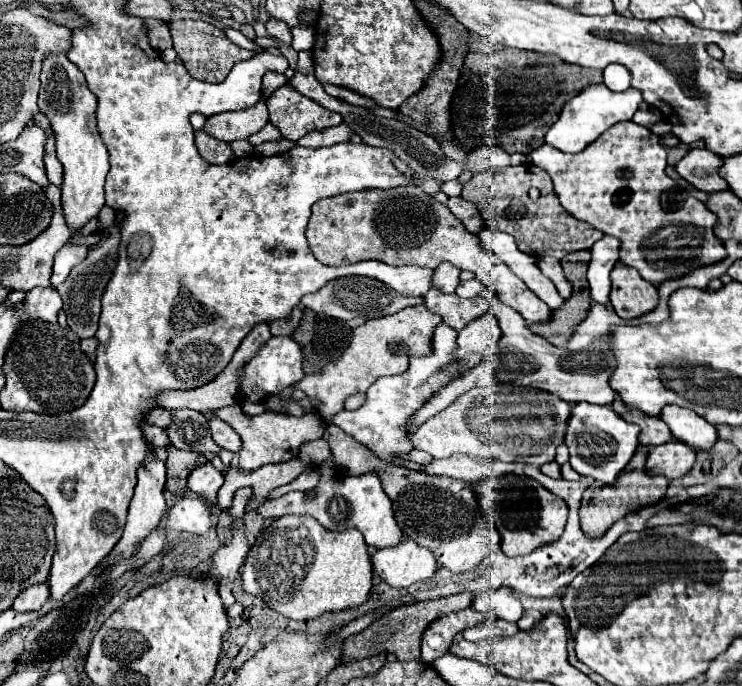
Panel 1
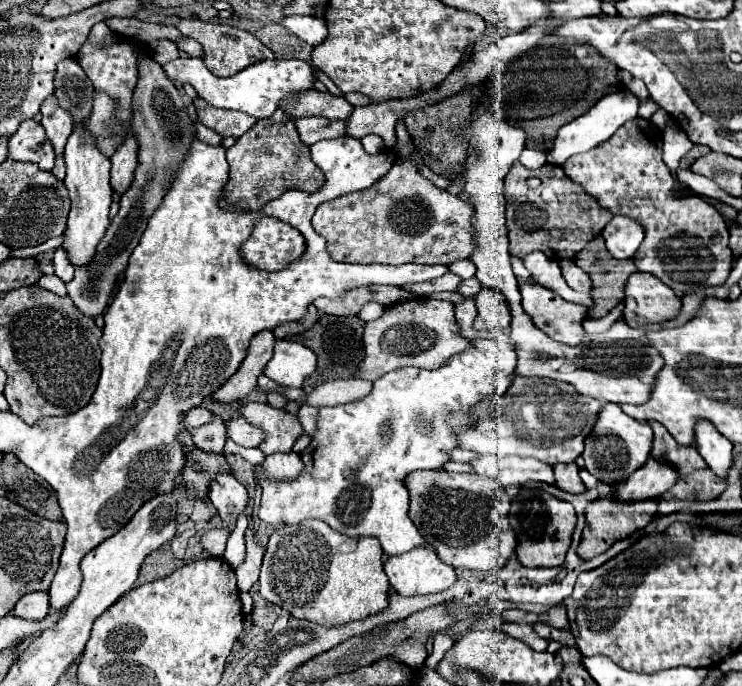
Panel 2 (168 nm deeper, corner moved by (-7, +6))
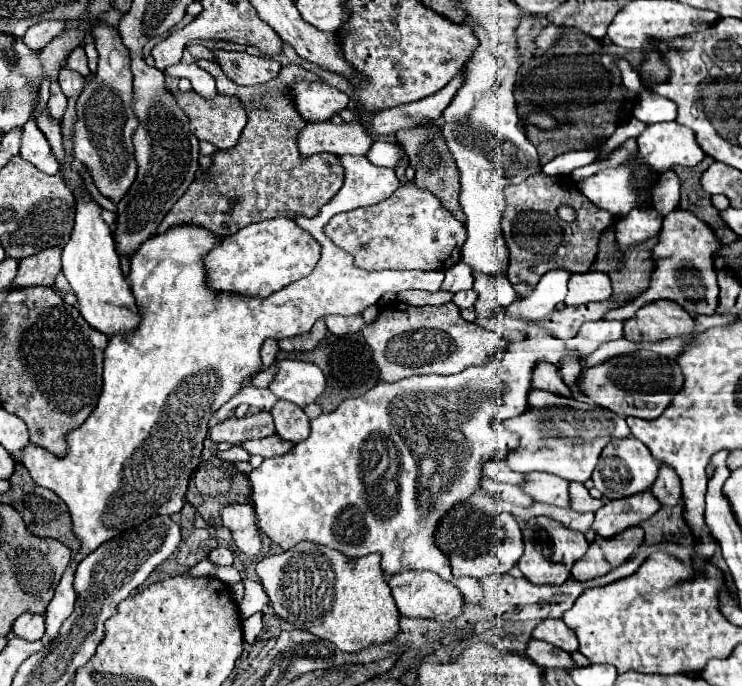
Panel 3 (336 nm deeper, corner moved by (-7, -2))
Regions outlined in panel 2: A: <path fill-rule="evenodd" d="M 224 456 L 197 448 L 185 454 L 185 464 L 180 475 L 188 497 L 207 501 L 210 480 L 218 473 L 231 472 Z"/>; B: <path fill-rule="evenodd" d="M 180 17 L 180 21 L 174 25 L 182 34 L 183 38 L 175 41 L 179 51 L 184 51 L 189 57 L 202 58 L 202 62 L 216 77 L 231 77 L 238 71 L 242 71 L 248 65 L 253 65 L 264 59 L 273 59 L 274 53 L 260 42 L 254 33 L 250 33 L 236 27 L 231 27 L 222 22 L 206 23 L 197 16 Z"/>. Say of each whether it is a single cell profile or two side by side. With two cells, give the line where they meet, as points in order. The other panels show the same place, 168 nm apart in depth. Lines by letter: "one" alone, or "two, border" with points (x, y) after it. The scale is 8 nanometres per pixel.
A: one
B: two, border (183, 36), (190, 36), (197, 42), (202, 50), (201, 57)

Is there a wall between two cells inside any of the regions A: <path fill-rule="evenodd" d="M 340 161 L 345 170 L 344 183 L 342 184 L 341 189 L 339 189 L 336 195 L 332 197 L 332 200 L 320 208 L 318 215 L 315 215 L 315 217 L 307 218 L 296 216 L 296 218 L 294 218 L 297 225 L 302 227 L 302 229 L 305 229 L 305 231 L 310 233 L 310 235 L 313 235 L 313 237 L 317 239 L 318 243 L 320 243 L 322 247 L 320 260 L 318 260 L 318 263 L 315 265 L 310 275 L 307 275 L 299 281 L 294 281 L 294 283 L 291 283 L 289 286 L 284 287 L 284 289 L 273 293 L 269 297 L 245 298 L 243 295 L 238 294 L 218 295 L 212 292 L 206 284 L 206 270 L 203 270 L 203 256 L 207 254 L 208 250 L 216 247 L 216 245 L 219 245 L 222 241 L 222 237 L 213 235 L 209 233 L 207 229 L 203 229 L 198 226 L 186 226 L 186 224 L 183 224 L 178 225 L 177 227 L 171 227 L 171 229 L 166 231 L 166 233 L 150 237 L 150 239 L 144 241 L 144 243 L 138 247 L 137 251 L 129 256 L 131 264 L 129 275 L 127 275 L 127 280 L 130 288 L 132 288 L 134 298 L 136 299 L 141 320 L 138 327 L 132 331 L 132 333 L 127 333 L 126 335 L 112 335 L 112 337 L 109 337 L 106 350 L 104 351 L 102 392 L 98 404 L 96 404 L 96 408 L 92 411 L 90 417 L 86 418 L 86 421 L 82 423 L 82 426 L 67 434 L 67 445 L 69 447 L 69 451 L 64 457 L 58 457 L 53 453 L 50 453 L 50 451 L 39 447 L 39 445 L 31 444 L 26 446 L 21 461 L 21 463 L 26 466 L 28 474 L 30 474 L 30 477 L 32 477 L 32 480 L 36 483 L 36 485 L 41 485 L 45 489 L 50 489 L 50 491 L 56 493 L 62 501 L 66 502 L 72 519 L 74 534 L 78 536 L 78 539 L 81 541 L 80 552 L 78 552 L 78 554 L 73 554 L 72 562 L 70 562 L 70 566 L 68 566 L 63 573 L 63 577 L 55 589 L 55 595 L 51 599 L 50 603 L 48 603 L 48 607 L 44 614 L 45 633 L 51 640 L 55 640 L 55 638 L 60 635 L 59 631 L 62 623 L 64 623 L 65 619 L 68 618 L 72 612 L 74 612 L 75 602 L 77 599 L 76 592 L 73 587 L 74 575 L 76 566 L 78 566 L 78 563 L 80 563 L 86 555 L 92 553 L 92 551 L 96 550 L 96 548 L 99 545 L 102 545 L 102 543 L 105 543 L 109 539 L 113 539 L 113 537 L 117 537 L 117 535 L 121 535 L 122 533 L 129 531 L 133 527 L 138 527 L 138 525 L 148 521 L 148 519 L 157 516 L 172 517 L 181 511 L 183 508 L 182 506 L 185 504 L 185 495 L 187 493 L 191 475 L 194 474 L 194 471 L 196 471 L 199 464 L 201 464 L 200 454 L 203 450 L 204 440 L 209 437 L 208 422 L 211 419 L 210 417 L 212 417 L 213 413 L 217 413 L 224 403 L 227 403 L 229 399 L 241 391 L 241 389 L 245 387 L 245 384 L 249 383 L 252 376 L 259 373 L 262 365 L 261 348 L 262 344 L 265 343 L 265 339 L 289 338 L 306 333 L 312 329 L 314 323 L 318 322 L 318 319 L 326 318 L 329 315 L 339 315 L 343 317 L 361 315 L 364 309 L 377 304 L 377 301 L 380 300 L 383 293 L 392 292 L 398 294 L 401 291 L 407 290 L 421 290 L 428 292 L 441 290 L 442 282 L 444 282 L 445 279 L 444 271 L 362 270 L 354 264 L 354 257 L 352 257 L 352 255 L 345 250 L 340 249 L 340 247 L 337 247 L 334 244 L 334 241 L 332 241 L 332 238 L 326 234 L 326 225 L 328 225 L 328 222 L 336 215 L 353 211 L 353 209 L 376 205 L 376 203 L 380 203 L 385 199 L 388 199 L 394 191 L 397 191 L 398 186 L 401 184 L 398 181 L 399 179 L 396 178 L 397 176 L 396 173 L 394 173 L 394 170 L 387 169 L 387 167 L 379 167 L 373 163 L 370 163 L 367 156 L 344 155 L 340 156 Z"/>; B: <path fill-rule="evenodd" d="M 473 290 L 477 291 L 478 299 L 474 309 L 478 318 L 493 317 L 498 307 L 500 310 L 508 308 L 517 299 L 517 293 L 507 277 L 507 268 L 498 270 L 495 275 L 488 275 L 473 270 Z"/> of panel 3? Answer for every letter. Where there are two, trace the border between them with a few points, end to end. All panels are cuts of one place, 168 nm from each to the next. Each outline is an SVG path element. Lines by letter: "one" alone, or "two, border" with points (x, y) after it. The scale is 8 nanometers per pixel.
A: one
B: one

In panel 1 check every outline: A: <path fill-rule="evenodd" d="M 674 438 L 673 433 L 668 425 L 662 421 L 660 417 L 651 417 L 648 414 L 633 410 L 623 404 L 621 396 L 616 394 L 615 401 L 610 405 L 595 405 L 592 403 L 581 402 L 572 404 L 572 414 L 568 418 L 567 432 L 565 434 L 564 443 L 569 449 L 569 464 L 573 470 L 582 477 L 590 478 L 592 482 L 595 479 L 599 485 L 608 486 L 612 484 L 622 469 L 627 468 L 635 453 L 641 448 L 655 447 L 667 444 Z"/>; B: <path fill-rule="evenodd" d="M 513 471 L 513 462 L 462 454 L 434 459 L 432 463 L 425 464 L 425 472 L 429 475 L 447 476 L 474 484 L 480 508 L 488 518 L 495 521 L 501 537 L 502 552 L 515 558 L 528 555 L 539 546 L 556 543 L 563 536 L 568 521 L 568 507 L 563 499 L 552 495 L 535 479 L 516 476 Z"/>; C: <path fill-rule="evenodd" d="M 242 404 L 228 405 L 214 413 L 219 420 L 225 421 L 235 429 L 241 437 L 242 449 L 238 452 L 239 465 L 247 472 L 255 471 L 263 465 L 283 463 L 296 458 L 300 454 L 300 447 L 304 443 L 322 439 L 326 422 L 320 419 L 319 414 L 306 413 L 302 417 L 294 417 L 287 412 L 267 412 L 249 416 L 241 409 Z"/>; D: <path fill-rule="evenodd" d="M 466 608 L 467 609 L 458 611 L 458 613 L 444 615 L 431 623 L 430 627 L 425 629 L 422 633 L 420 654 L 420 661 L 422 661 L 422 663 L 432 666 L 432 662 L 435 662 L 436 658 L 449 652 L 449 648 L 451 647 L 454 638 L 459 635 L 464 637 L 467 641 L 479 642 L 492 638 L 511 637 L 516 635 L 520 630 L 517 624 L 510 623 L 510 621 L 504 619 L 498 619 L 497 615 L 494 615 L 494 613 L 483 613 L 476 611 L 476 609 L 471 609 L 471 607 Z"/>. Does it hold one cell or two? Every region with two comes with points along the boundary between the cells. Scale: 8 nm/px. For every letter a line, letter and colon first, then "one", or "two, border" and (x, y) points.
A: two, border (612, 406), (629, 423), (634, 423), (638, 426), (638, 441), (641, 447)
B: two, border (513, 474), (508, 473), (499, 477), (482, 478), (473, 483)
C: one
D: two, border (497, 619), (485, 620), (475, 626), (470, 626), (461, 634)

